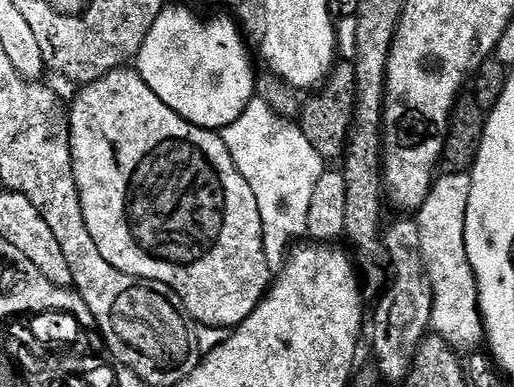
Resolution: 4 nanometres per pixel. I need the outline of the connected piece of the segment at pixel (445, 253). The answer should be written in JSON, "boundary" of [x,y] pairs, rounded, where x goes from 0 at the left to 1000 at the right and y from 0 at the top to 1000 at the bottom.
{"boundary":[[[887,437],[842,470],[833,514],[813,540],[813,574],[825,677],[833,682],[833,721],[840,729],[840,842],[879,904],[911,922],[944,884],[942,824],[934,814],[934,780],[926,744],[926,711],[918,703],[914,664],[907,654],[907,540],[918,486],[916,450]]]}

